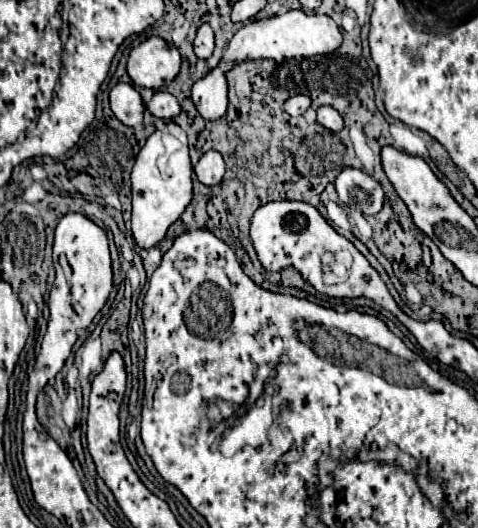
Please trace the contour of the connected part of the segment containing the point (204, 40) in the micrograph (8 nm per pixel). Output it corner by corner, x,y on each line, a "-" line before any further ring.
203,23
199,27
197,37
193,41
193,47
195,47
195,55
199,59
209,59
213,55
213,47
215,47
215,43
213,43
213,29
207,23

